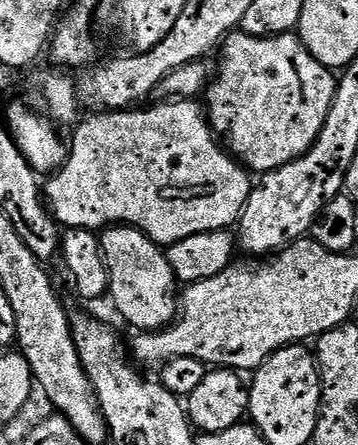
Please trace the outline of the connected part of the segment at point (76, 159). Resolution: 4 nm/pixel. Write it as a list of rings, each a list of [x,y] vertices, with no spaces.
[[[170,99],[162,104],[166,105],[154,105],[151,109],[138,107],[133,111],[98,111],[95,117],[88,118],[75,131],[74,142],[70,141],[68,145],[69,158],[64,167],[55,172],[47,180],[51,181],[45,182],[44,185],[45,200],[48,202],[48,208],[54,214],[59,226],[65,227],[67,230],[89,229],[91,231],[102,231],[107,227],[129,227],[138,229],[146,234],[155,245],[169,247],[177,243],[177,241],[188,239],[192,235],[211,233],[217,229],[229,230],[241,218],[244,207],[250,198],[250,190],[252,188],[251,174],[216,140],[216,134],[210,127],[207,114],[197,100]]]

